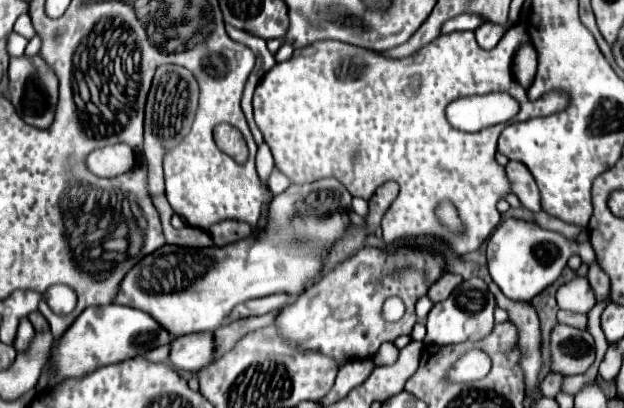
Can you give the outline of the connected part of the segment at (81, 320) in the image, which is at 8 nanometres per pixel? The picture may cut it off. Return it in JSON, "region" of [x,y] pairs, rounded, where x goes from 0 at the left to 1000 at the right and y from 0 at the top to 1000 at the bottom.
{"region":[[[194,745],[146,750],[130,765],[130,775],[114,794],[107,824],[101,824],[98,838],[85,853],[82,887],[91,902],[91,922],[79,936],[79,956],[104,926],[130,926],[162,897],[236,868],[236,858],[261,848],[268,838],[274,838],[268,809],[255,799],[255,789],[248,789],[248,779],[229,760]]]}

